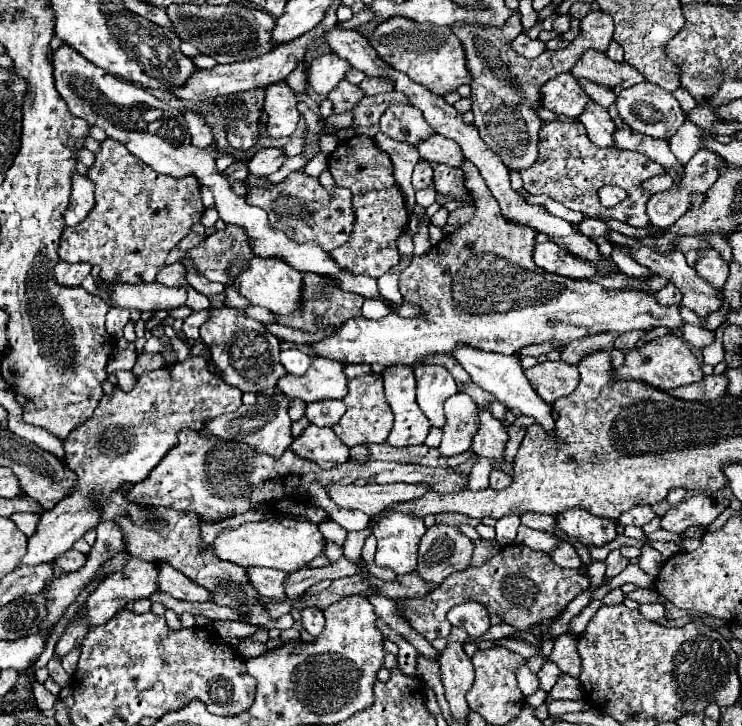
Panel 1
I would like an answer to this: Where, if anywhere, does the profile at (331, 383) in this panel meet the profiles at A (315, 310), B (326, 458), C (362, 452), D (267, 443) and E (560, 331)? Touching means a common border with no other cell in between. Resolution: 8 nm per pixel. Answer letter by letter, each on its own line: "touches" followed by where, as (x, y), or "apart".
A: apart
B: apart
C: apart
D: touches (284, 394)
E: touches (331, 358)

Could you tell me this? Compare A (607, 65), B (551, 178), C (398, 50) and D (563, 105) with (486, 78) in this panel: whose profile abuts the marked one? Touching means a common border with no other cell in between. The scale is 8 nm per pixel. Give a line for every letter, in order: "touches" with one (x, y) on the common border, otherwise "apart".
A: touches (583, 54)
B: touches (537, 151)
C: touches (464, 54)
D: touches (547, 82)

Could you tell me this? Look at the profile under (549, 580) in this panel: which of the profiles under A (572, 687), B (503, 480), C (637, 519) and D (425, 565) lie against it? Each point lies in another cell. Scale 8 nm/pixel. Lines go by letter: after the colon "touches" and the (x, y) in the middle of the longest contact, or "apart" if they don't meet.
A: apart
B: apart
C: apart
D: touches (448, 576)

